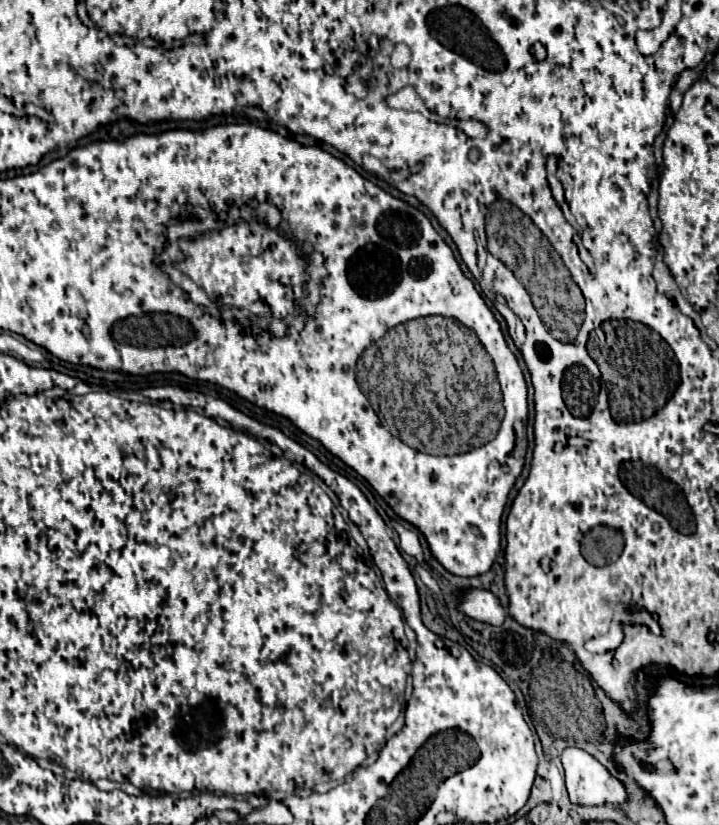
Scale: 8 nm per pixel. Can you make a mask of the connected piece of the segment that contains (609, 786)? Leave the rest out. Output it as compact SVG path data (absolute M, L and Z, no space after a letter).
M565 748L561 762L567 778L567 792L573 804L621 804L625 800L623 784L611 776L591 754L579 748Z

